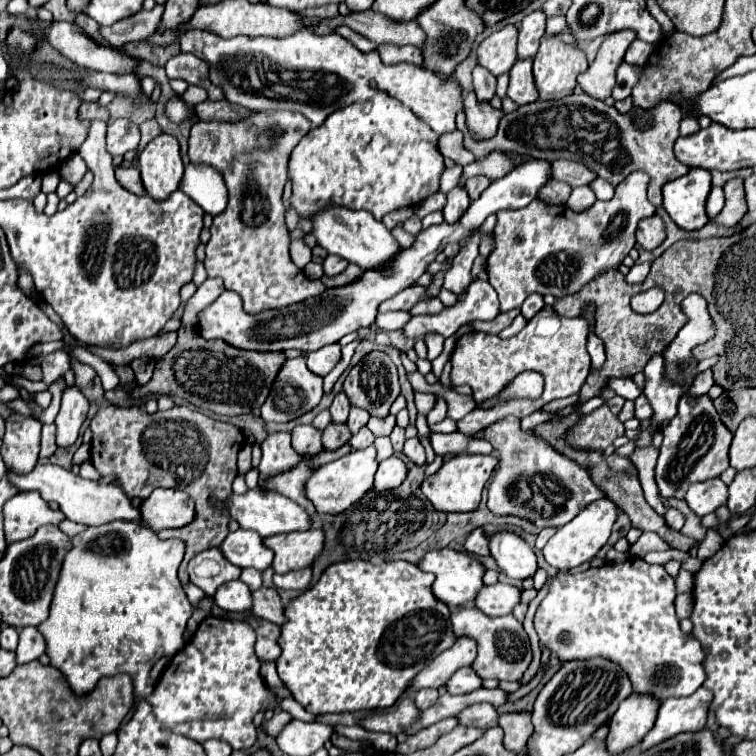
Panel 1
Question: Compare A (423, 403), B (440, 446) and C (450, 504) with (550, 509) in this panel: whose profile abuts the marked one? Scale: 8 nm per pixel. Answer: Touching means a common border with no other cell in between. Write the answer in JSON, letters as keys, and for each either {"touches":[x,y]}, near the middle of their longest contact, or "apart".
{"A":"apart","B":{"touches":[489,442]},"C":{"touches":[498,456]}}

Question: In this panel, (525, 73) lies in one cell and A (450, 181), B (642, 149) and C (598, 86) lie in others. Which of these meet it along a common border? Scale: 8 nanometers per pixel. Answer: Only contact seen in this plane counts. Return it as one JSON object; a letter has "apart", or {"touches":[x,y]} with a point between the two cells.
{"A":"apart","B":{"touches":[528,102]},"C":"apart"}

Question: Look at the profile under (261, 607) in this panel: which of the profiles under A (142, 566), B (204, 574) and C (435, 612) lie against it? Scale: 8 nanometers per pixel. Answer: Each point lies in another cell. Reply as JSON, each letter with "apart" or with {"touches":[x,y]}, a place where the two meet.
{"A":"apart","B":"apart","C":{"touches":[284,615]}}

